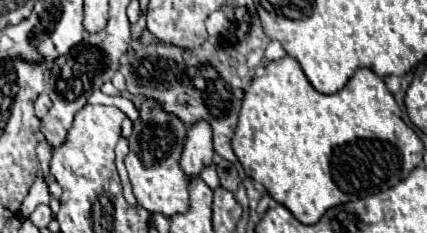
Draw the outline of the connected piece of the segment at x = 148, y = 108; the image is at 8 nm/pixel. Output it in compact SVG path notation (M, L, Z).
M145 98L141 102L139 118L133 122L133 132L127 138L129 154L125 156L125 166L137 202L151 214L161 212L165 216L173 216L189 210L189 180L181 174L179 166L187 130L189 126L175 114L163 110L161 102L153 98Z

